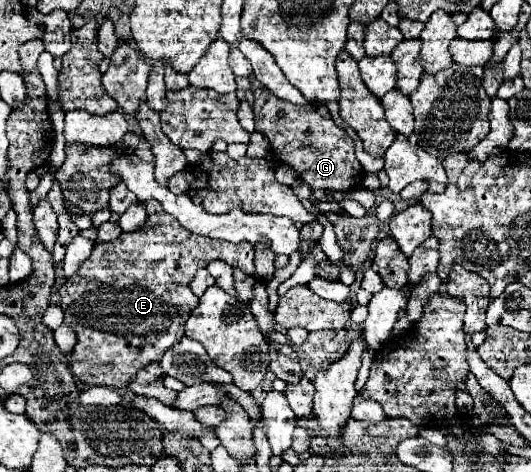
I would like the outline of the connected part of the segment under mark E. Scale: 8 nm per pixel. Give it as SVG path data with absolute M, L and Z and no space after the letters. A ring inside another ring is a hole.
M153 199L145 201L145 209L147 223L141 229L137 229L135 233L121 233L111 243L97 241L89 259L79 267L75 275L67 277L67 281L59 289L59 305L63 309L65 323L77 329L77 345L71 353L71 371L81 383L121 389L127 387L133 373L137 373L151 361L161 359L161 355L185 335L185 321L199 303L197 295L189 289L189 283L199 267L207 267L211 261L221 259L247 275L255 275L255 251L247 241L233 245L229 241L213 241L201 235L193 235L185 231L179 221L173 215L165 213Z

